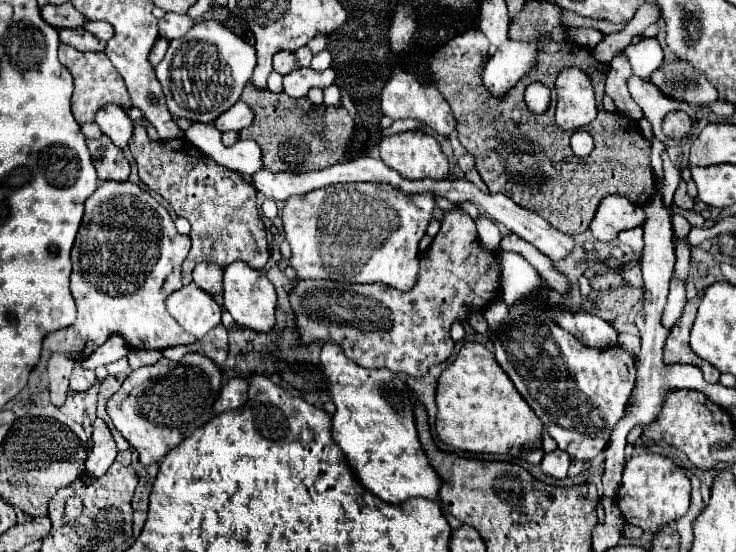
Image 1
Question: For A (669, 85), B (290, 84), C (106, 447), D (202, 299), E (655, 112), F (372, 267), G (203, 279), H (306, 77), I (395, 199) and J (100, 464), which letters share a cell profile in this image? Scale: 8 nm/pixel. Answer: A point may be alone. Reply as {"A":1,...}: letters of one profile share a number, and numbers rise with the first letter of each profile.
{"A":1,"B":2,"C":3,"D":4,"E":5,"F":6,"G":7,"H":2,"I":6,"J":3}

